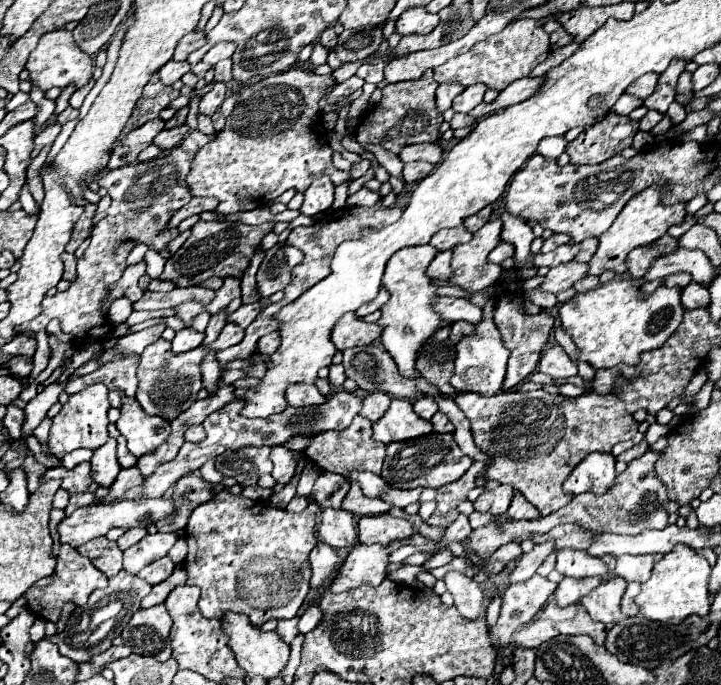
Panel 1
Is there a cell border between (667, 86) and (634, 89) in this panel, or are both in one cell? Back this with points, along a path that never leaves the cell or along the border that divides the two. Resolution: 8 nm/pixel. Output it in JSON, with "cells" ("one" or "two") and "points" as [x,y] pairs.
{"cells":"two","points":[[643,101],[645,100],[645,98],[648,98],[651,94],[653,94],[653,92],[655,91],[658,82],[658,75]]}

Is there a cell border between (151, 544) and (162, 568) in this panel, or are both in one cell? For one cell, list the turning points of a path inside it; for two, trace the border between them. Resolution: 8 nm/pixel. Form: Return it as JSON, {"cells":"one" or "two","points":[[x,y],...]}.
{"cells":"two","points":[[137,575],[147,564],[168,556]]}

